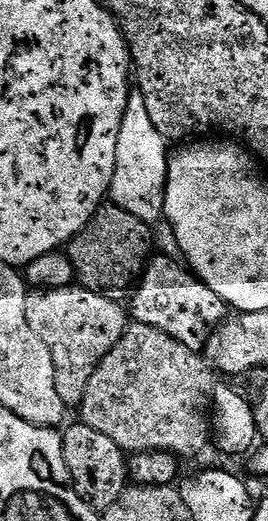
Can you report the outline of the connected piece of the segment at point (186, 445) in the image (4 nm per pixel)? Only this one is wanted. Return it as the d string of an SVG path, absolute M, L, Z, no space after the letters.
M133 322L124 330L124 335L118 341L118 345L114 345L114 349L110 349L110 353L106 353L106 357L102 357L98 369L94 369L94 377L90 377L90 385L86 385L86 393L82 397L78 408L78 414L80 414L78 415L78 419L79 422L90 425L90 429L98 429L98 433L106 433L106 437L110 437L110 441L114 441L114 445L118 445L125 453L135 453L137 451L169 451L171 455L177 457L200 455L207 447L210 447L212 398L214 397L217 386L217 372L212 370L212 367L201 352L191 351L189 347L182 345L178 341L174 341L174 337L162 333L160 329L154 329L150 325Z

